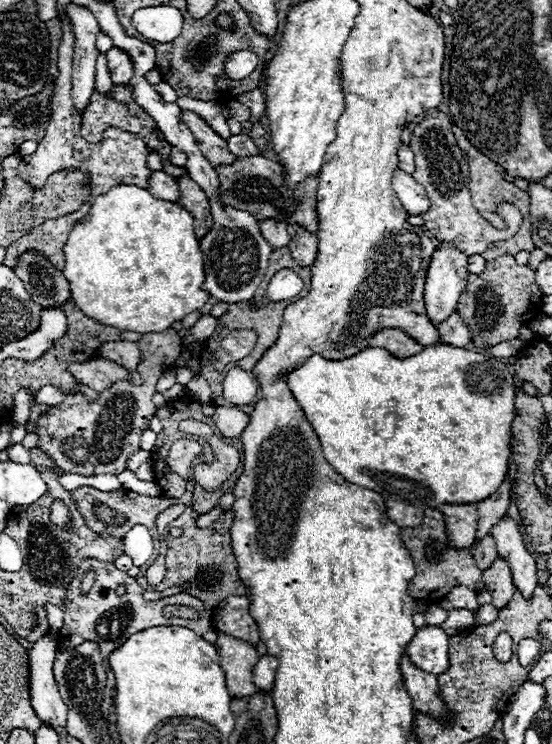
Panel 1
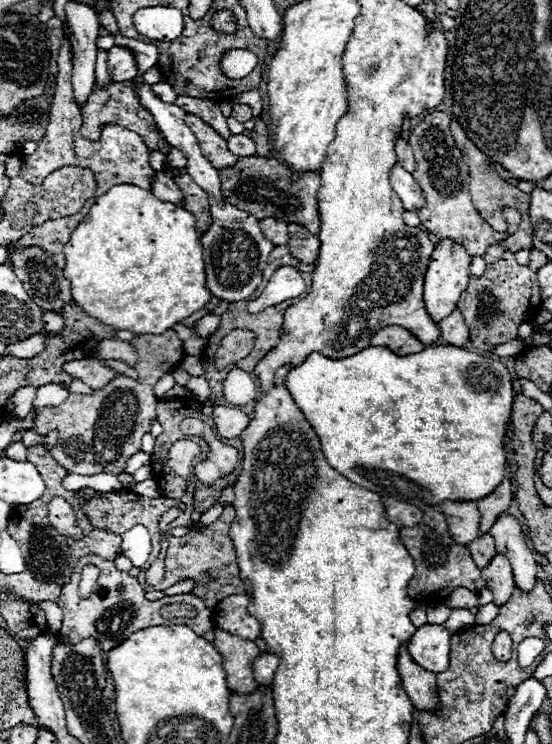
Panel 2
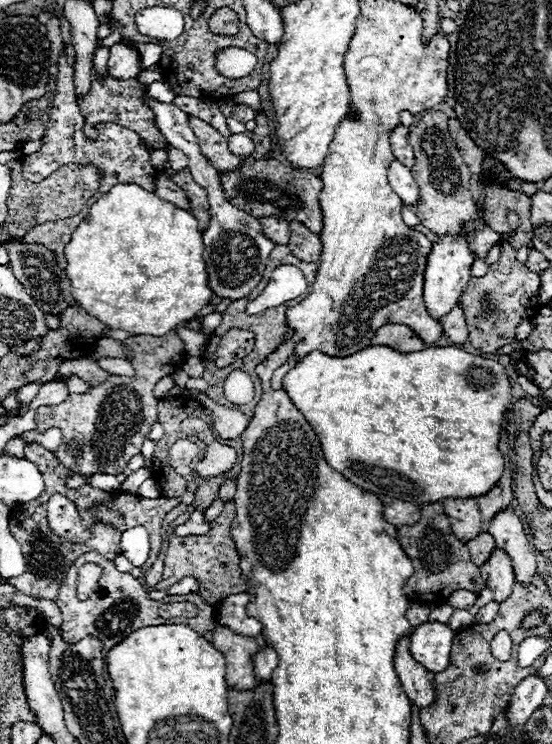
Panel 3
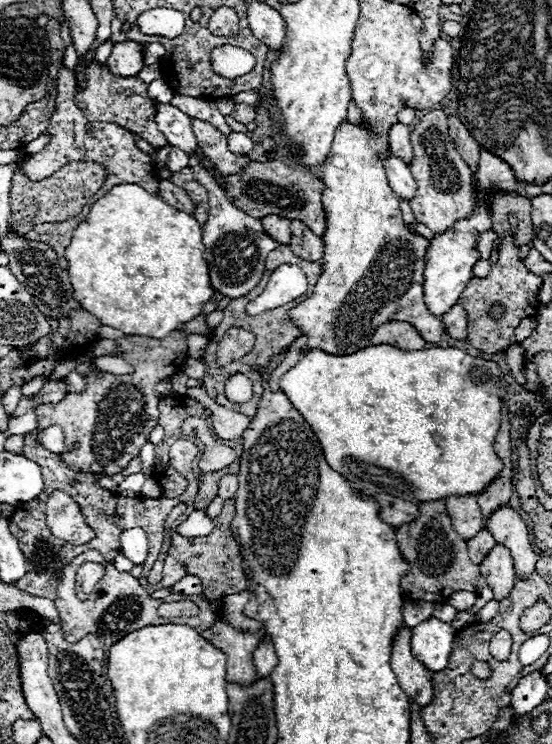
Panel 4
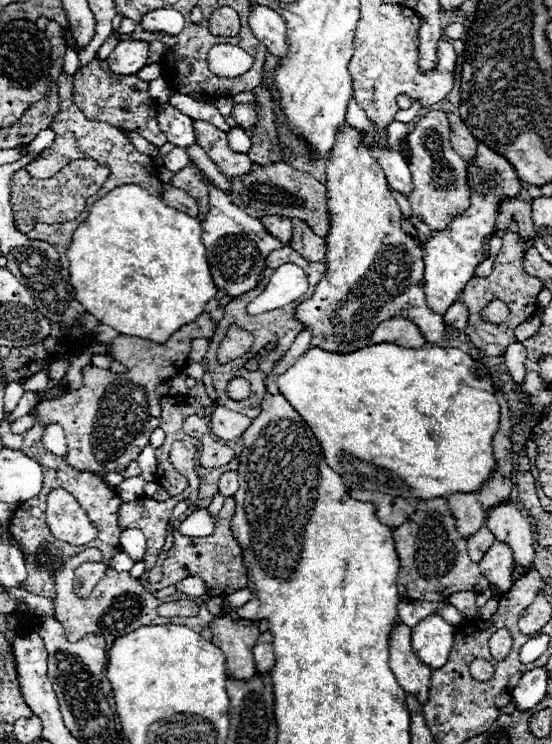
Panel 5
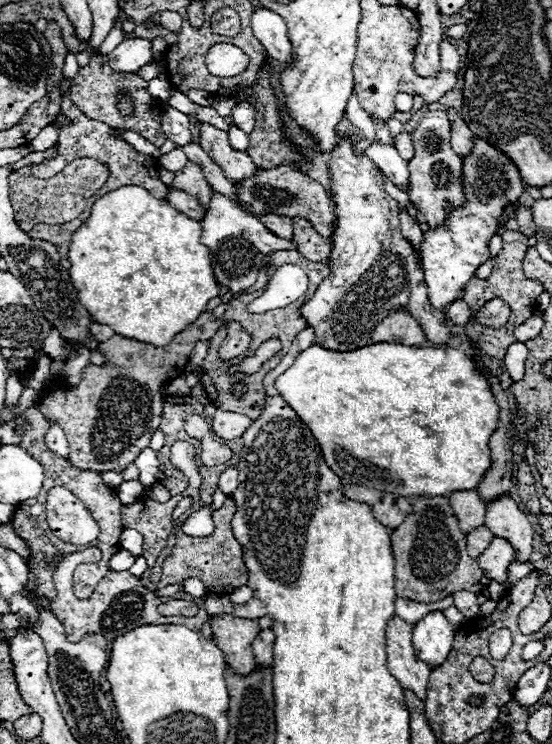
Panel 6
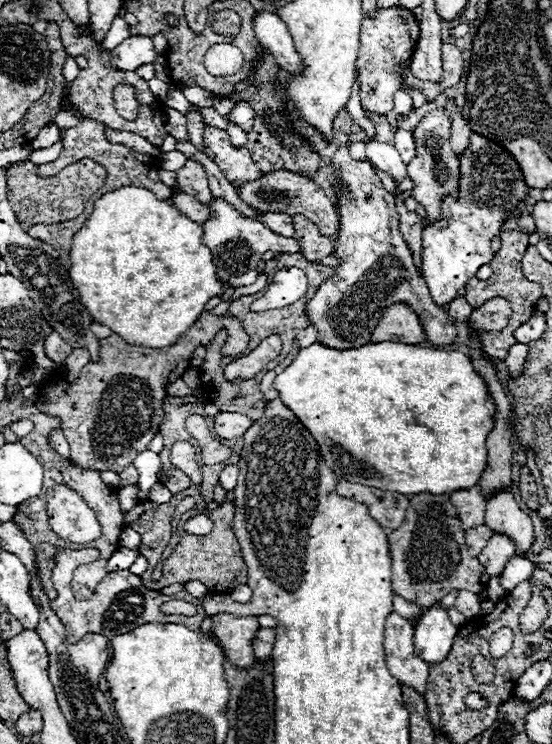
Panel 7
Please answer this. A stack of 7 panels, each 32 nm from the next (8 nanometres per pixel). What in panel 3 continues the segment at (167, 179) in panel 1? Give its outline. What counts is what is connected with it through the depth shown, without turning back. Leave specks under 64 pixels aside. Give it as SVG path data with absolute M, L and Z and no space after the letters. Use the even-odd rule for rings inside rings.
M162 174L156 176L156 194L158 194L158 198L174 204L176 208L190 210L190 200L188 200L188 196L186 196L184 190L178 188L168 176L162 176Z

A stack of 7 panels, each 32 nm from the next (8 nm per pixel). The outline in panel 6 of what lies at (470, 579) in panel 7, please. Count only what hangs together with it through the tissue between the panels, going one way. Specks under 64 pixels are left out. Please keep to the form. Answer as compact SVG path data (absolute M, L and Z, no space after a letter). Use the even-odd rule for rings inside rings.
M416 496L412 500L412 512L406 516L404 524L392 530L390 540L396 560L394 588L402 598L430 604L458 590L478 594L488 586L488 578L480 570L478 562L466 552L466 536L462 534L446 496Z

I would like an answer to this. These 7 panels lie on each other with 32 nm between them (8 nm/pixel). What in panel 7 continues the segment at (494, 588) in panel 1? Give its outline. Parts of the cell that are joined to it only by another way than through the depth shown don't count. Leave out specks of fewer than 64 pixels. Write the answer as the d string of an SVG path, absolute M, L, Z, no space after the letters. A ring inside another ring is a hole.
M492 532L486 548L480 552L478 562L486 568L486 572L490 576L500 576L502 568L506 564L506 560L516 552L516 544L512 542L512 538L502 536Z

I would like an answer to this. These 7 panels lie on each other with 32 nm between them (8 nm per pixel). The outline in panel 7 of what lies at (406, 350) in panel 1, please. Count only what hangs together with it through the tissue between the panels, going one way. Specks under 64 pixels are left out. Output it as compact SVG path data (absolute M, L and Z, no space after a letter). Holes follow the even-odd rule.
M398 302L386 308L386 312L382 312L382 318L372 334L372 342L420 344L424 340L426 336L418 322L418 316L406 302Z

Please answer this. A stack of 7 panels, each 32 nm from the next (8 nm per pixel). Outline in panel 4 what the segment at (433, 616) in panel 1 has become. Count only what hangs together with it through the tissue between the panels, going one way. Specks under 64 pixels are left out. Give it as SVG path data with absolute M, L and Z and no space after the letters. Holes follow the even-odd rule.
M442 604L442 606L438 606L438 608L432 612L432 616L434 616L434 618L446 620L448 624L452 624L452 622L456 620L456 614L458 614L458 610L456 610L456 608L452 608L452 606L448 606L448 604Z

